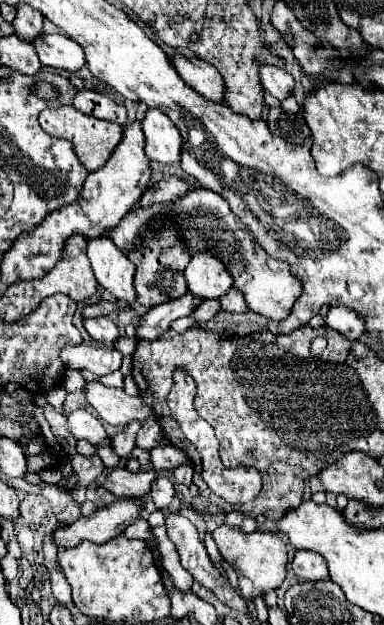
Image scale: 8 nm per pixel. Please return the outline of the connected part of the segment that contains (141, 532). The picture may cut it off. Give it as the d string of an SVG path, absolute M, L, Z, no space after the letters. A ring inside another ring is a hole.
M137 519L133 525L129 525L129 527L125 529L125 535L127 535L129 539L143 539L143 541L151 543L151 545L153 545L153 551L157 553L157 543L155 543L155 539L153 539L153 535L151 535L151 527L149 527L147 519Z

